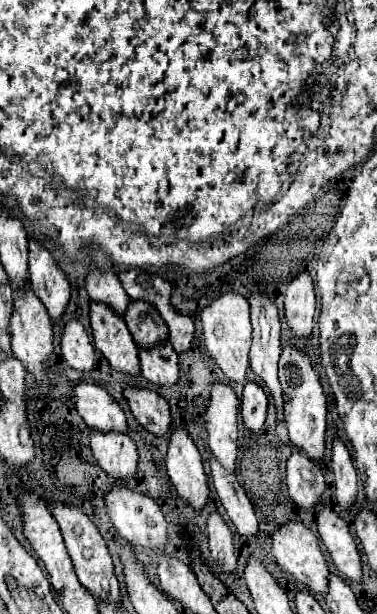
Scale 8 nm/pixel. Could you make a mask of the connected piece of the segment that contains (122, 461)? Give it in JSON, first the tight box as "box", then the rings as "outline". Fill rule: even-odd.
{"box":[90,431,138,483],"outline":[[[92,431],[90,435],[92,455],[108,477],[128,483],[136,479],[138,471],[138,449],[130,435],[108,435]]]}

